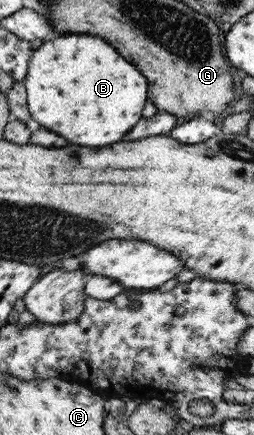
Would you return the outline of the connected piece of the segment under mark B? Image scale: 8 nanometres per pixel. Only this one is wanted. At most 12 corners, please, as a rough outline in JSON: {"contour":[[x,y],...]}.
{"contour":[[101,38],[33,49],[21,83],[34,126],[101,148],[148,101]]}

